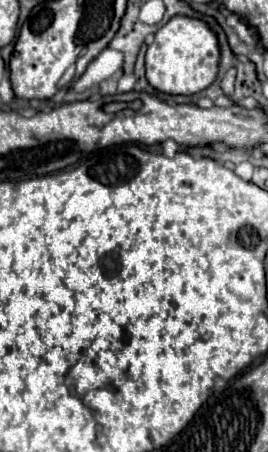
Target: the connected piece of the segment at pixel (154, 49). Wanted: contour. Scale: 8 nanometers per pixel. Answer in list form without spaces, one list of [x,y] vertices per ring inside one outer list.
[[[172,16],[156,34],[146,52],[146,78],[164,94],[196,94],[208,88],[218,74],[220,46],[216,32],[200,18]]]

